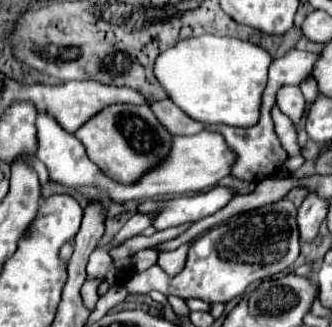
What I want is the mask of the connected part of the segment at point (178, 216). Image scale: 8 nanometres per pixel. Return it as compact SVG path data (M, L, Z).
M213 187L199 195L191 197L177 197L167 201L143 201L137 205L137 211L141 213L153 213L159 211L153 219L153 227L157 231L179 227L183 223L195 223L207 215L213 215L215 211L223 209L233 197L233 191L227 187Z

